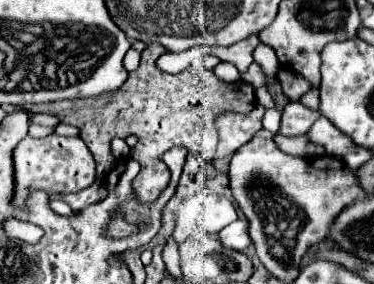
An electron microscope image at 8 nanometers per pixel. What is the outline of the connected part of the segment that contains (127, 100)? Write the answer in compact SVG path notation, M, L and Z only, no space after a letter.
M150 43L142 51L140 67L128 75L124 87L118 91L106 91L86 99L66 99L54 103L26 103L20 105L28 113L48 113L56 115L60 123L74 125L80 129L80 137L94 153L96 171L104 175L112 169L112 151L110 141L114 137L138 135L138 142L130 150L130 157L137 160L142 169L134 179L134 191L138 191L140 201L154 201L160 191L170 181L168 167L161 163L160 155L172 147L186 147L188 153L202 155L208 161L214 159L214 151L218 145L218 133L214 131L214 119L222 111L238 111L248 113L256 105L256 91L250 83L224 83L220 81L218 89L208 89L200 83L200 79L184 69L178 75L168 75L156 67L156 59L166 53L166 47L160 43Z

